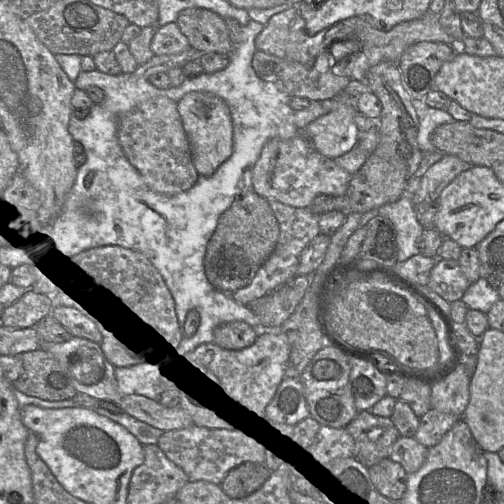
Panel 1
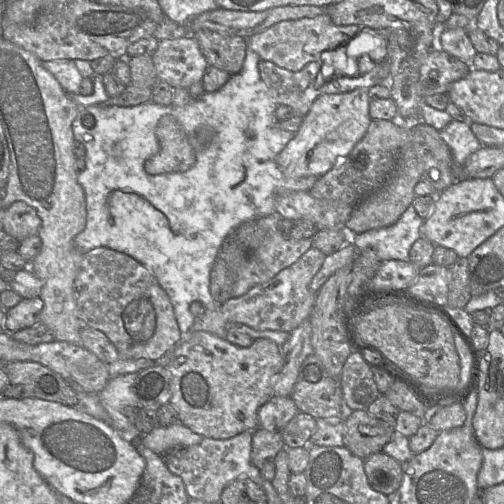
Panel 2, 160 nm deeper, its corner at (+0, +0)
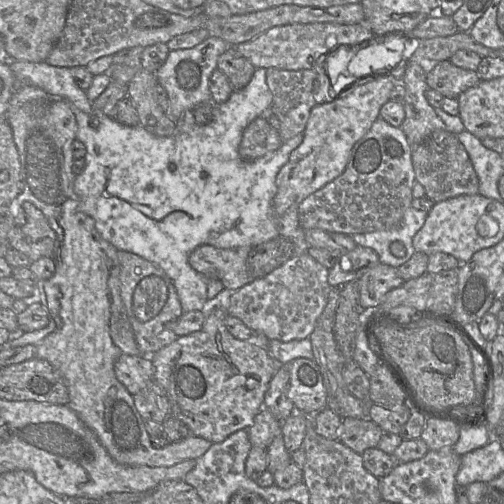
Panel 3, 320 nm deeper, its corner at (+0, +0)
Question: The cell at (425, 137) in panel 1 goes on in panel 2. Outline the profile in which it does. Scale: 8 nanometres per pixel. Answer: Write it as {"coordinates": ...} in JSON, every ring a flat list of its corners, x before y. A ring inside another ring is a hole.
{"coordinates":[[452,120,440,132,440,137,451,151,453,163,463,167,466,159,483,145,470,128,470,124]]}

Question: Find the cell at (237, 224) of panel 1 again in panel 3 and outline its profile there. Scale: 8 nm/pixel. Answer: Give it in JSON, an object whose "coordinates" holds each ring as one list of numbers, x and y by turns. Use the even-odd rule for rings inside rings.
{"coordinates":[[224,288,210,301,206,320,199,331,180,336,170,345,149,356,154,366,154,379,166,393,170,413,186,424,192,435,220,443,241,429,249,429,264,407,265,394,278,370,278,363,266,347,255,341,235,338,226,328,225,316,232,291]]}

